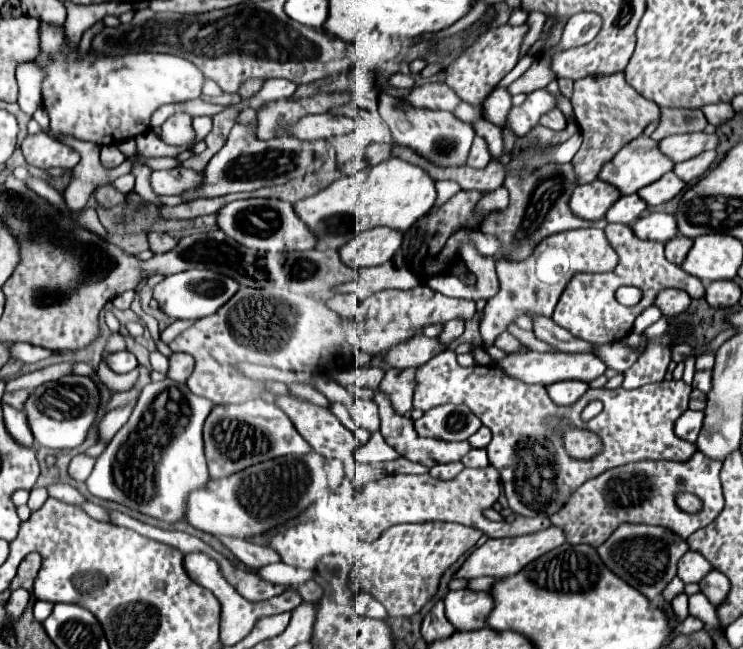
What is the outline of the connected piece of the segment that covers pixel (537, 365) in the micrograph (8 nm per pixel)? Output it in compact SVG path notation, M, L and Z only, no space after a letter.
M530 351L524 355L506 355L496 365L502 367L514 379L520 379L524 383L542 383L542 385L550 385L556 381L568 381L568 379L578 379L578 381L590 383L590 381L598 379L600 375L604 375L604 363L592 353L560 353L560 351L538 353L538 351Z

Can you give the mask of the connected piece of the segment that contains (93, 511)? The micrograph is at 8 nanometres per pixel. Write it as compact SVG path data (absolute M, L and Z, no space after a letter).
M84 501L84 503L80 505L80 509L84 509L90 517L94 517L94 519L98 519L98 521L110 521L110 519L108 519L108 513L106 513L100 505L94 505L92 501Z

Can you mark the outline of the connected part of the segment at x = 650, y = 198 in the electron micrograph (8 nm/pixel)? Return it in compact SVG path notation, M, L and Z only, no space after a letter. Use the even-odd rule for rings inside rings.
M666 173L656 183L650 183L646 187L642 187L642 191L638 191L638 195L648 205L664 205L664 203L672 201L684 187L686 187L686 183L682 179L678 179L674 173Z

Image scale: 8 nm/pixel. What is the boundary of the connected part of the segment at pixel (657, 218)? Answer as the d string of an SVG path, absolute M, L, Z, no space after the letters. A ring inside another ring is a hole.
M648 213L632 225L632 231L640 239L668 243L678 235L678 225L676 225L676 219L668 213Z

